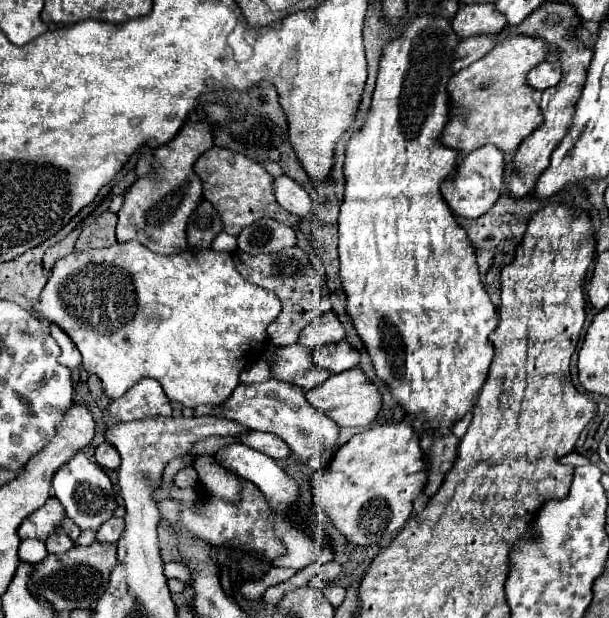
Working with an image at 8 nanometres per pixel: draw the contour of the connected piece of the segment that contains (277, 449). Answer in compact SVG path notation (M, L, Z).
M250 432L244 436L232 438L232 444L246 444L262 454L268 454L274 460L284 460L290 456L290 448L284 444L284 440L268 432Z

